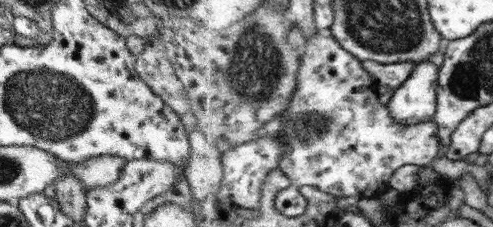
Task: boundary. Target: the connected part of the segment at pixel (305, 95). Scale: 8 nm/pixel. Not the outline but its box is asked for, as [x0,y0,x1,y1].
[277,32,441,199]

